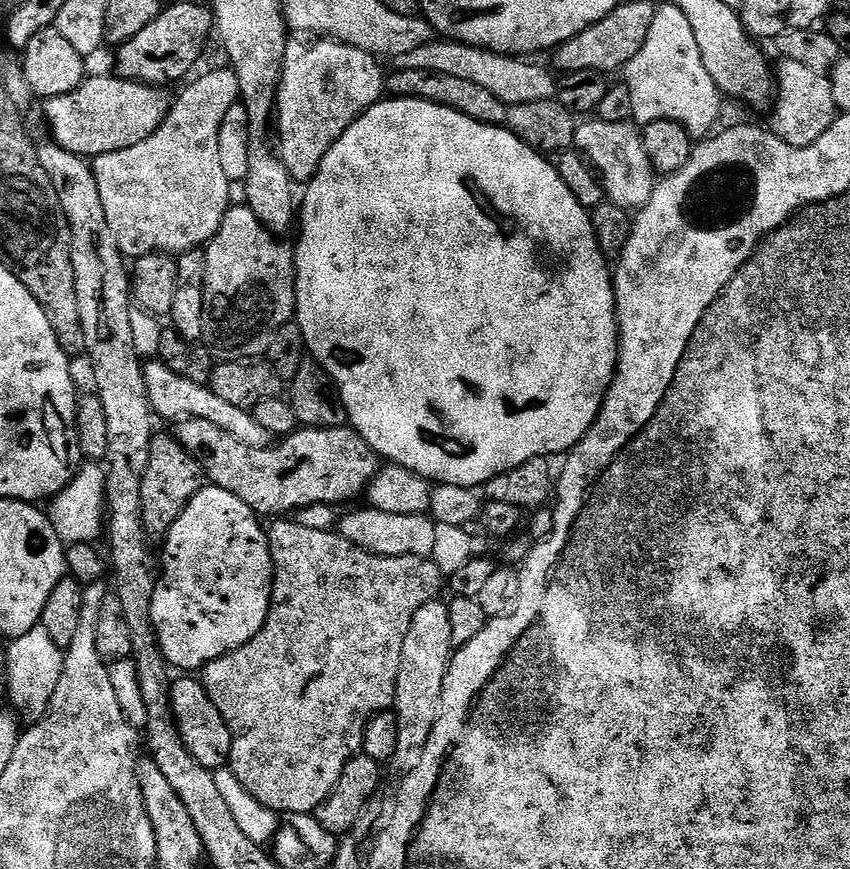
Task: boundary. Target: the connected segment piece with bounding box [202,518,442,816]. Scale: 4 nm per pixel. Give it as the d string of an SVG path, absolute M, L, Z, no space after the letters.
M280 518L273 528L267 529L268 545L272 555L272 609L268 612L262 630L246 646L228 652L222 658L210 662L202 670L202 683L210 702L218 706L218 714L228 723L232 735L232 755L230 767L232 773L246 786L246 790L262 806L271 812L297 816L298 814L315 813L316 807L334 790L338 778L342 774L342 766L350 762L350 758L362 749L362 738L366 730L366 722L376 712L391 709L396 702L396 679L402 662L402 642L406 642L406 634L410 630L410 622L418 610L429 600L439 597L442 574L438 566L423 556L376 556L373 552L354 546L339 531L310 530L300 526L292 518Z

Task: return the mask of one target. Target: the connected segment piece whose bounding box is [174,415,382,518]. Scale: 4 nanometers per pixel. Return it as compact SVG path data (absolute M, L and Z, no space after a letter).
M189 415L175 425L174 435L177 442L200 463L203 475L209 485L234 494L234 498L242 498L246 506L250 506L257 517L272 516L280 518L285 514L295 514L300 509L314 506L315 503L340 506L347 500L356 500L365 495L370 482L382 467L381 457L356 433L351 426L342 428L306 428L277 439L267 448L246 446L246 442L238 442L234 434L226 434L222 426L214 426L214 422L206 422L202 418Z

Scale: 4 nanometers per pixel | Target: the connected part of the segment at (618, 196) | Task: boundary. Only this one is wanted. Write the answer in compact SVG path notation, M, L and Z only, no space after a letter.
M588 118L585 124L576 124L575 147L586 157L589 164L596 169L601 182L604 183L605 197L611 203L629 210L639 210L650 198L650 194L658 183L657 173L650 166L650 158L646 158L646 146L642 146L642 138L635 123L619 124L618 122L606 122L599 118Z

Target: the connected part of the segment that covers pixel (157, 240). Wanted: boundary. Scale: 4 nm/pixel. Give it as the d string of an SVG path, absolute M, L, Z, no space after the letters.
M231 67L216 68L213 72L204 72L180 97L175 97L174 103L168 109L167 118L160 123L160 129L150 138L138 142L138 146L129 146L117 152L102 154L91 161L92 173L98 182L98 194L102 196L102 210L106 212L106 222L110 225L110 234L114 234L114 242L118 242L118 250L125 258L135 258L145 256L151 252L163 252L165 254L179 254L181 252L190 252L200 250L207 245L209 240L215 238L218 230L222 226L222 218L229 210L232 196L233 185L226 178L226 170L222 170L222 161L218 154L218 134L222 122L226 118L226 110L234 106L240 99L240 86L238 78Z

